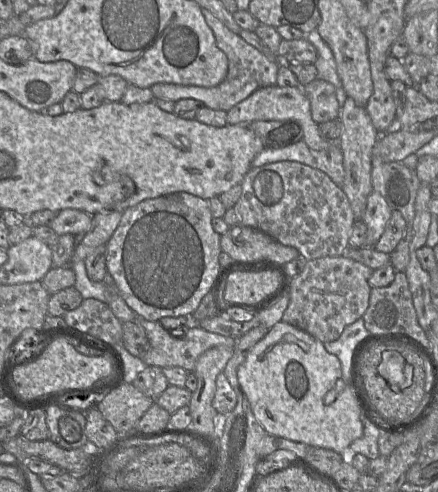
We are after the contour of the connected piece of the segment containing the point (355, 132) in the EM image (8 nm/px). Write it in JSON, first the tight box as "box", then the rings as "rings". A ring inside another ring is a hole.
{"box":[338,97,381,220],"rings":[[[347,97],[345,103],[340,108],[338,118],[340,118],[343,124],[343,131],[338,142],[343,153],[345,171],[341,189],[350,203],[355,220],[362,220],[366,209],[367,198],[373,192],[371,180],[372,150],[381,134],[373,126],[366,108],[358,106],[351,97]]]}

